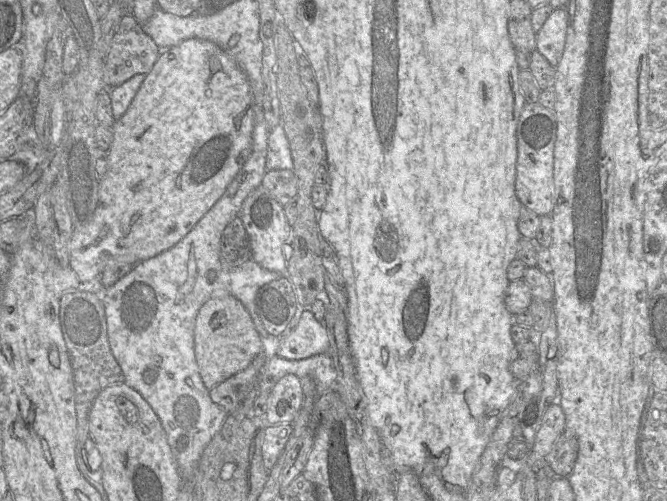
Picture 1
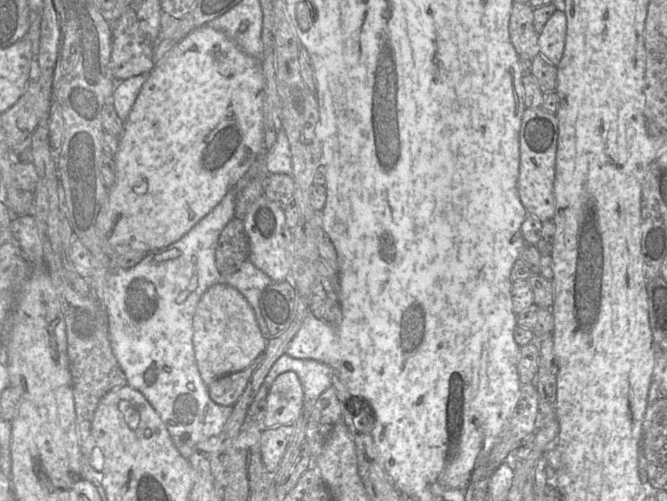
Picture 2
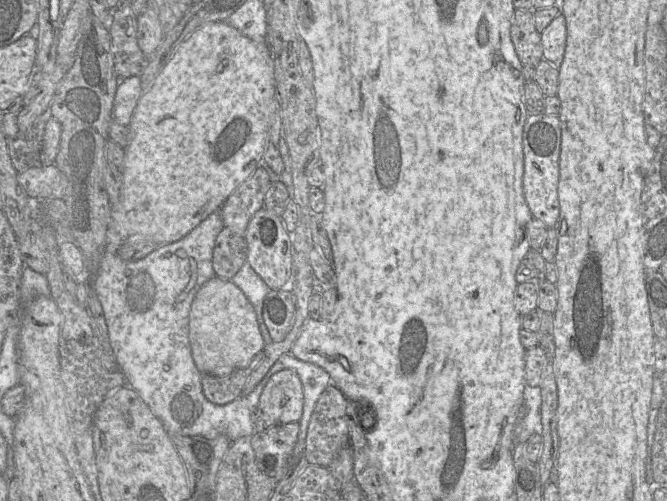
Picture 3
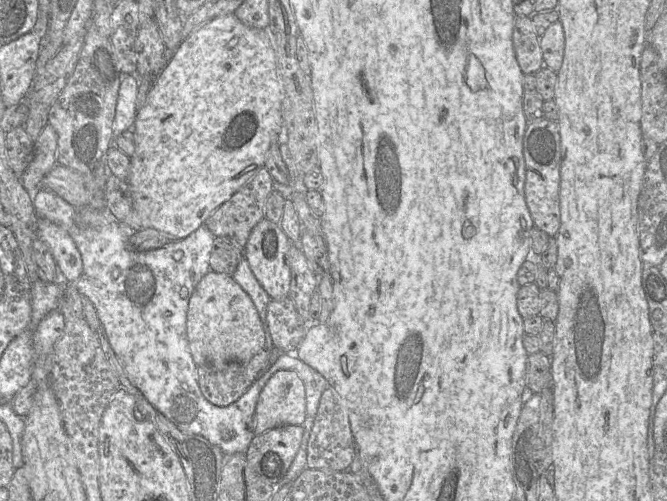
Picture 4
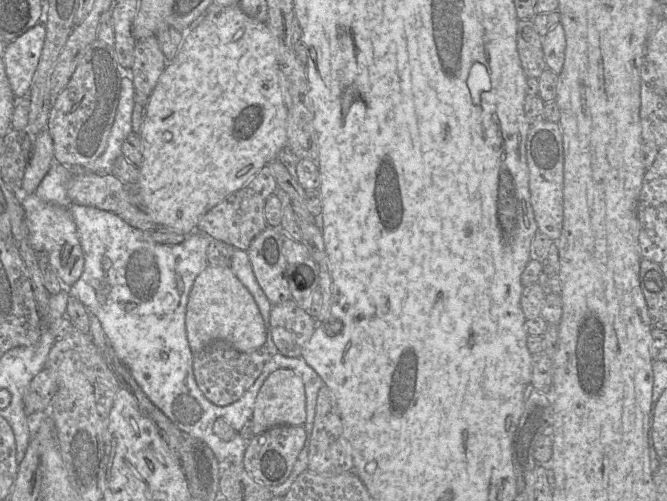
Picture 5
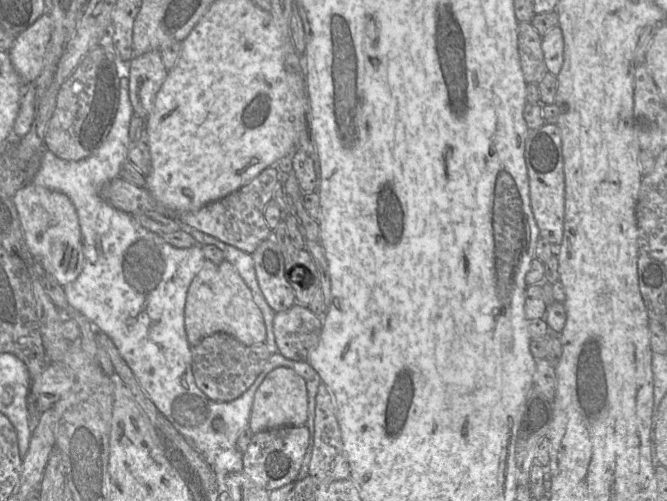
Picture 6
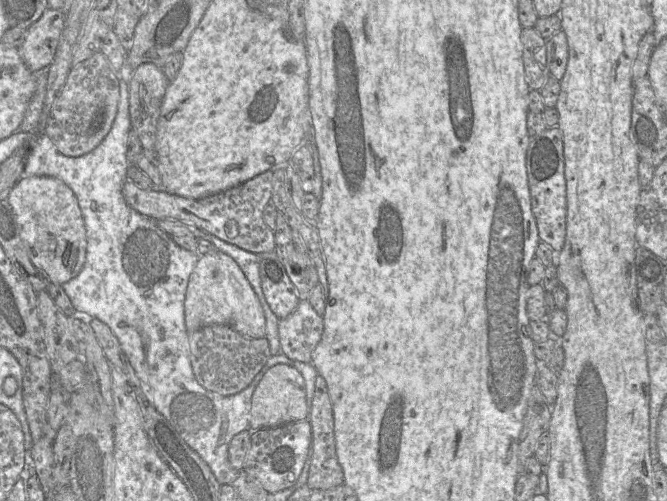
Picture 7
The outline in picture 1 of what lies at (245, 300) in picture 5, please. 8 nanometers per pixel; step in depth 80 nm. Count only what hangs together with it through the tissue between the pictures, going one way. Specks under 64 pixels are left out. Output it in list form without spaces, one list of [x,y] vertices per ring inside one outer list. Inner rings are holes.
[[[233,296],[210,298],[200,308],[194,328],[194,353],[204,386],[210,391],[244,370],[263,351],[263,342],[250,314]]]

